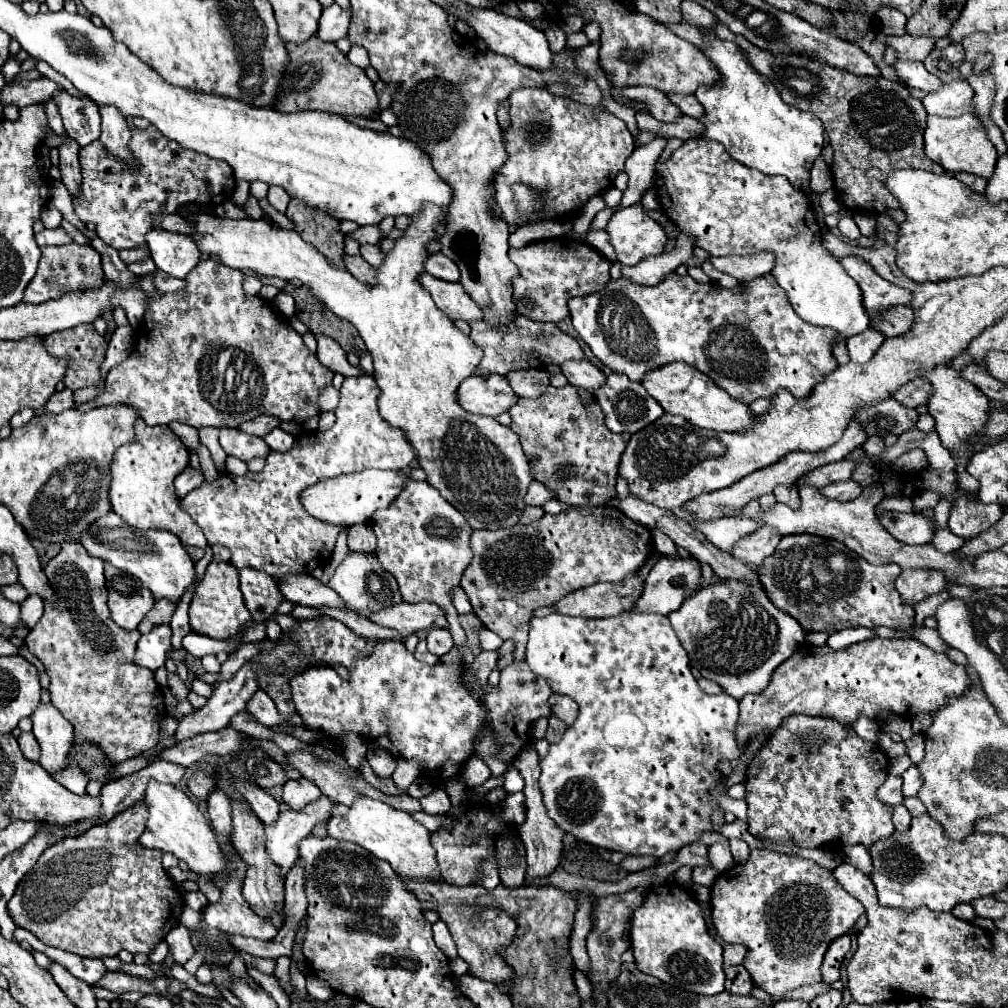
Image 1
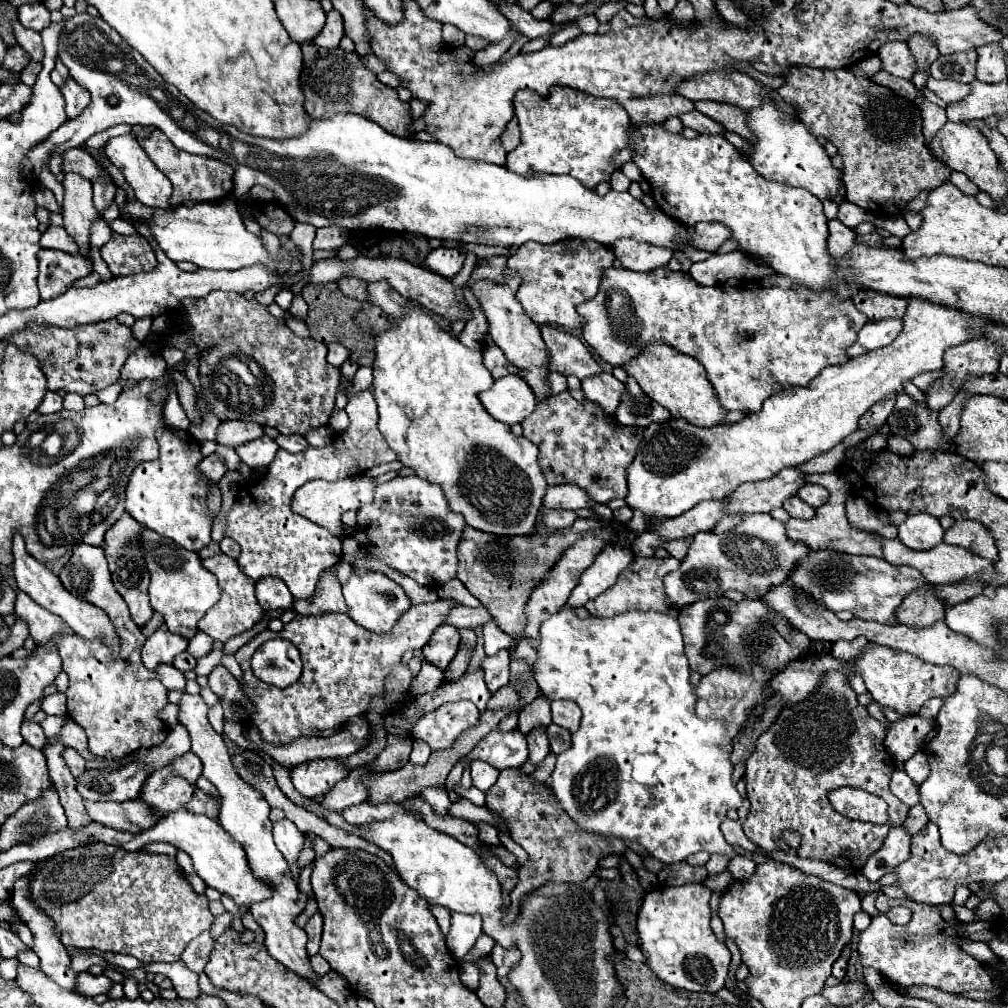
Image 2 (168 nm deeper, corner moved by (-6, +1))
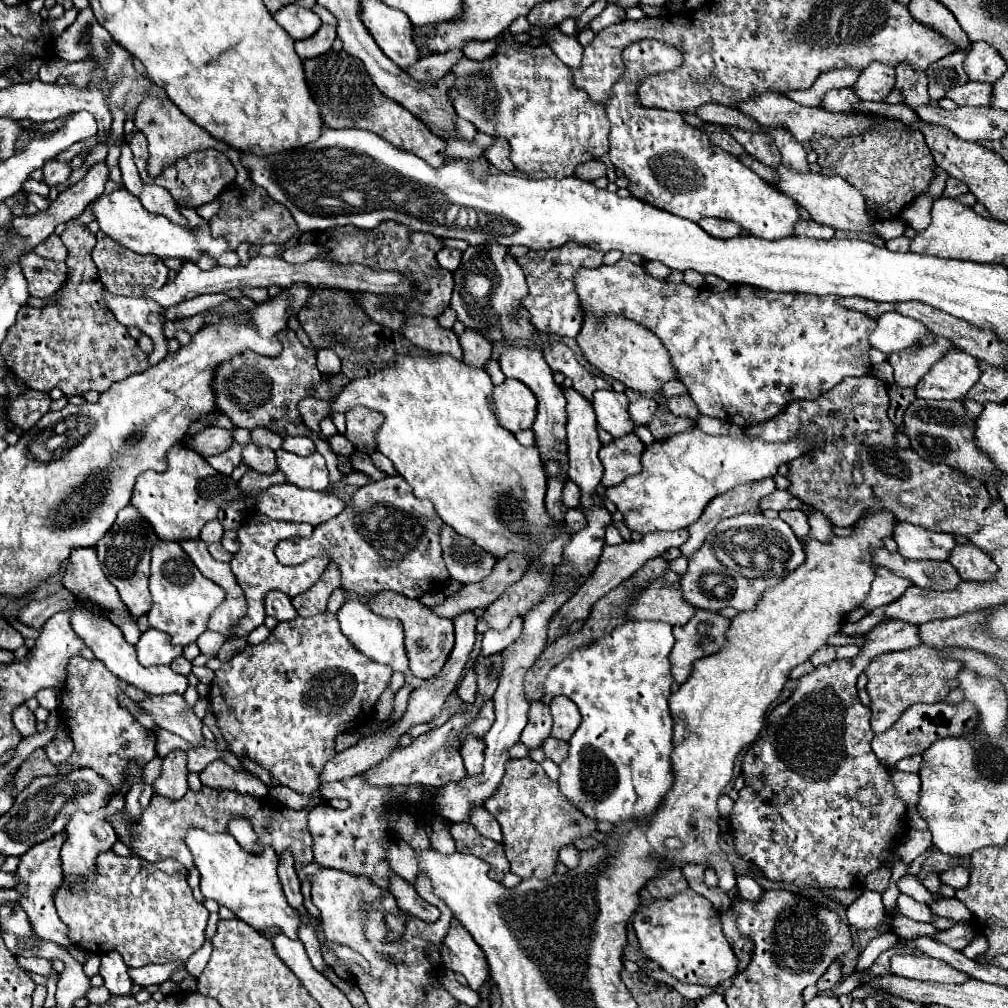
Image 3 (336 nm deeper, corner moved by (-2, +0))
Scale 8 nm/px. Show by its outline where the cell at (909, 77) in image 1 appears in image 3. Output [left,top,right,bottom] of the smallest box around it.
[946,81,992,105]

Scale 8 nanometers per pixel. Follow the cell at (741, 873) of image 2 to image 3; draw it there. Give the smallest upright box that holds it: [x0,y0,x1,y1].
[736,875,764,903]

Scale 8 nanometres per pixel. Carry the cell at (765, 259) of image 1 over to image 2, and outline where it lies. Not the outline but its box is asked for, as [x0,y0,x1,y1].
[690,252,772,286]

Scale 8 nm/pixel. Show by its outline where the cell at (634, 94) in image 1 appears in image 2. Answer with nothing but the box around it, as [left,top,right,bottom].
[678,110,724,134]

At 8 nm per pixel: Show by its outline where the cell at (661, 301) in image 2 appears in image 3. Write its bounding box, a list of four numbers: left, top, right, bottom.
[574,259,876,427]

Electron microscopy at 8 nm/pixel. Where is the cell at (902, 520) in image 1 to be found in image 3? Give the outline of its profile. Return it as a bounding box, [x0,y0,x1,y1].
[894,523,956,561]

